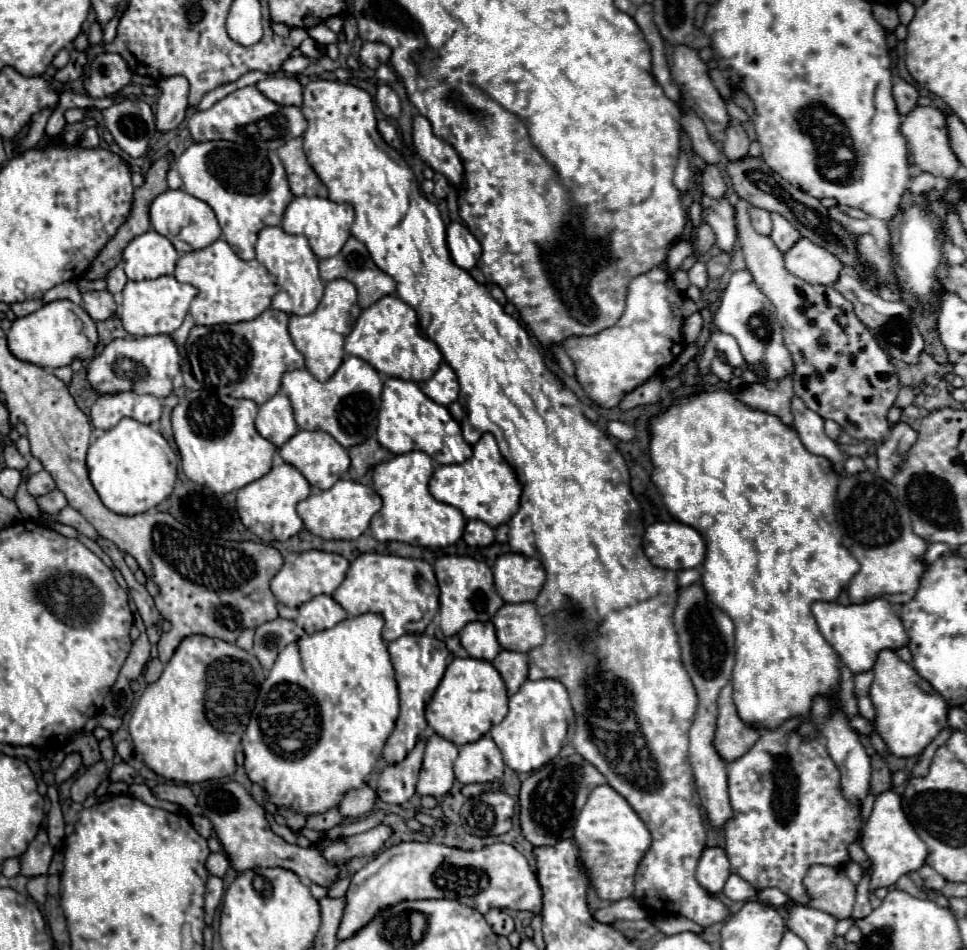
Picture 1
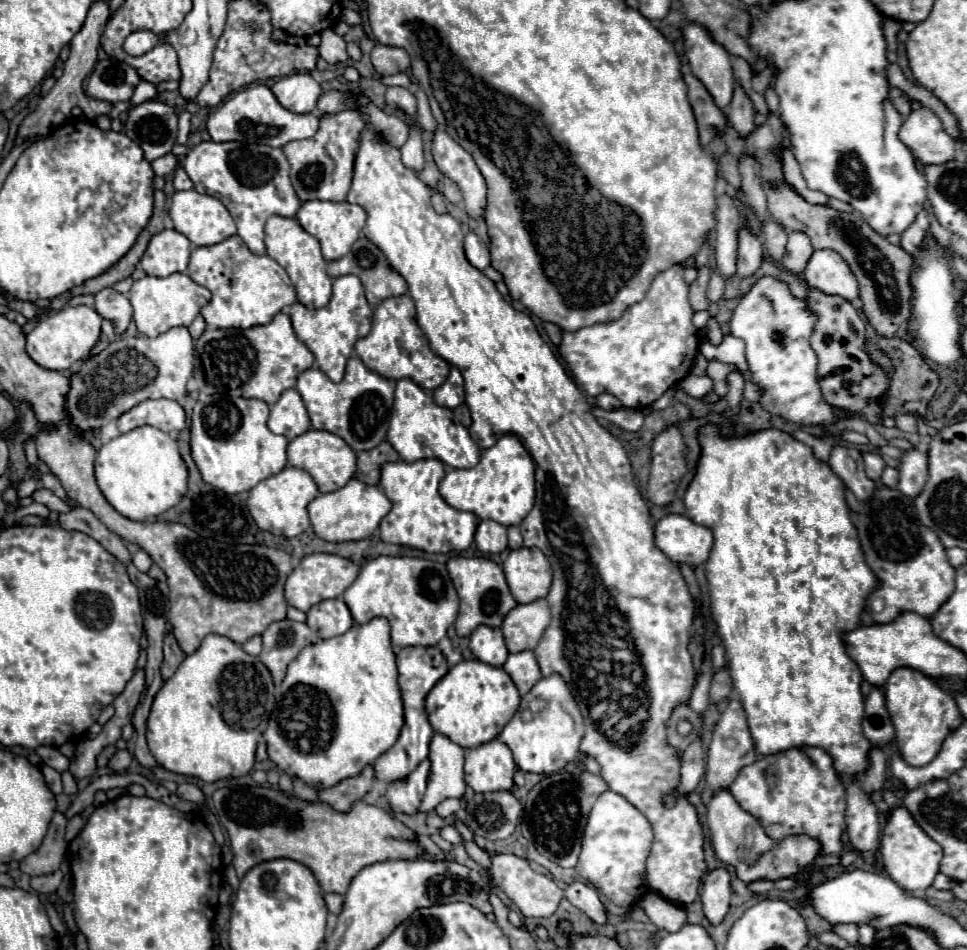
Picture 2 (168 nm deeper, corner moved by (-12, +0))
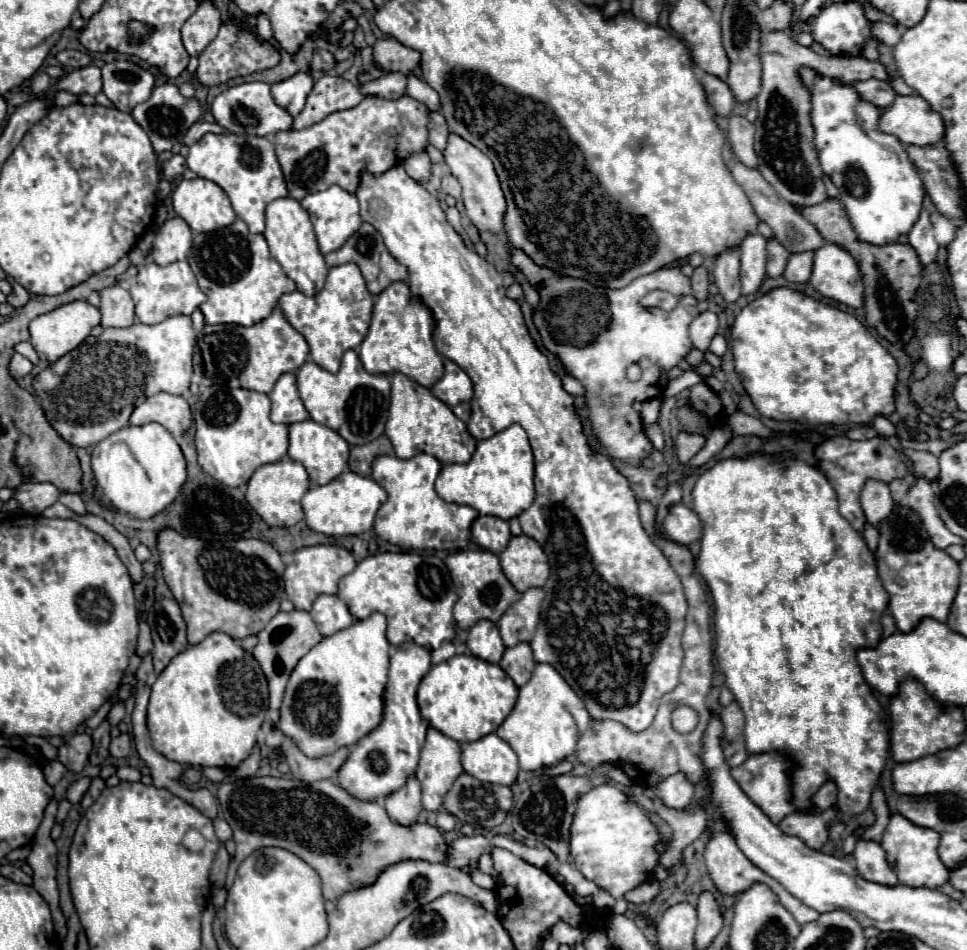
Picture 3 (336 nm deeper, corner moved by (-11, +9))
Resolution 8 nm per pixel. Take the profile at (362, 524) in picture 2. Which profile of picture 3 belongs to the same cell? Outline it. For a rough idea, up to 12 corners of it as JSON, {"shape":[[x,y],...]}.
{"shape":[[344,471],[302,497],[316,533],[370,531],[386,491]]}

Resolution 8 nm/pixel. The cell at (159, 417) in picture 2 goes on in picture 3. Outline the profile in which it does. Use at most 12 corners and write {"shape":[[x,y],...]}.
{"shape":[[156,393],[138,405],[130,425],[150,421],[182,435],[192,423],[184,397]]}

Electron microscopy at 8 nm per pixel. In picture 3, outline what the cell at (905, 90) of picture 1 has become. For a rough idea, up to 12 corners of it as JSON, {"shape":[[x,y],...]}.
{"shape":[[858,81],[862,99],[888,109],[898,95],[888,81]]}

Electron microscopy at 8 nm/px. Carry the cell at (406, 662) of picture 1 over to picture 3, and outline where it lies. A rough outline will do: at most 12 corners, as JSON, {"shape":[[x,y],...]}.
{"shape":[[430,649],[390,657],[384,719],[336,781],[380,801],[416,771],[428,729],[416,691]]}

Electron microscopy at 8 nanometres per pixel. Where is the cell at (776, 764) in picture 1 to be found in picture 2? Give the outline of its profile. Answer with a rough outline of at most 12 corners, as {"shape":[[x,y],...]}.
{"shape":[[821,748],[761,756],[729,792],[775,842],[841,854],[845,786]]}

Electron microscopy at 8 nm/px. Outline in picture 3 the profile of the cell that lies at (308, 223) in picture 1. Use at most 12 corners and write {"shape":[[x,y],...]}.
{"shape":[[338,185],[306,195],[322,255],[362,225],[358,199]]}

